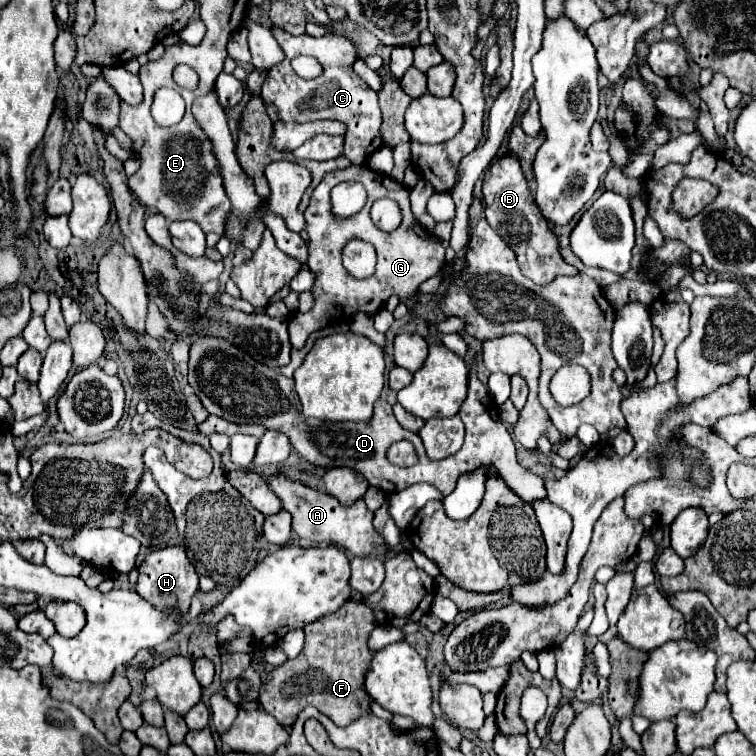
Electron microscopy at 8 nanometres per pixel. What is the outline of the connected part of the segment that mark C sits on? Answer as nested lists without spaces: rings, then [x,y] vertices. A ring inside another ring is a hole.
[[[272,29],[272,33],[276,35],[280,47],[286,53],[284,63],[276,65],[270,69],[270,77],[268,81],[262,85],[262,99],[272,101],[278,107],[280,119],[282,121],[296,121],[296,123],[306,123],[306,121],[316,121],[316,119],[338,119],[346,125],[346,135],[344,135],[344,157],[350,159],[352,165],[364,165],[368,161],[368,157],[382,147],[382,139],[380,139],[380,125],[382,125],[382,113],[378,107],[378,93],[374,89],[370,89],[352,69],[354,61],[358,59],[358,51],[356,51],[356,43],[348,37],[342,35],[326,35],[326,37],[310,37],[310,35],[298,35],[292,37],[286,31],[276,31]],[[298,55],[310,55],[316,57],[318,63],[324,67],[324,73],[312,81],[302,79],[300,75],[294,73],[294,69],[290,67],[290,61]]]

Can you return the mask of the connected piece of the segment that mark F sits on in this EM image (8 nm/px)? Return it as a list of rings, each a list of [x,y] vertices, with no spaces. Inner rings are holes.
[[[350,599],[336,615],[328,615],[328,619],[322,619],[320,623],[312,623],[304,629],[306,643],[302,653],[270,671],[270,677],[260,691],[262,707],[286,729],[292,727],[298,713],[308,705],[314,705],[318,711],[328,715],[336,725],[350,725],[358,717],[370,713],[372,697],[364,689],[364,679],[372,655],[366,641],[374,627],[374,611],[354,599]]]

